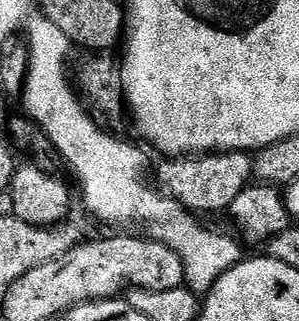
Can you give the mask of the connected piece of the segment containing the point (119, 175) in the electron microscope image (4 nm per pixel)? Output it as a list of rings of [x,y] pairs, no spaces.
[[[43,16],[35,17],[36,18],[32,18],[28,22],[28,42],[26,41],[26,49],[28,51],[28,74],[24,77],[24,84],[22,87],[22,99],[24,98],[24,106],[26,109],[28,109],[29,114],[27,114],[27,117],[31,119],[31,121],[38,127],[39,133],[41,130],[41,132],[48,137],[49,144],[52,145],[58,153],[60,153],[61,160],[64,161],[74,173],[76,173],[76,182],[78,185],[80,185],[80,194],[82,197],[84,197],[84,206],[90,213],[93,214],[94,217],[98,218],[102,222],[105,222],[105,224],[108,226],[136,225],[137,228],[140,229],[137,231],[139,231],[143,237],[154,242],[160,242],[162,245],[165,245],[166,248],[170,248],[178,257],[180,257],[180,263],[184,269],[184,286],[197,296],[207,295],[208,291],[211,290],[212,285],[216,283],[227,270],[233,270],[233,268],[235,268],[235,266],[241,262],[241,243],[237,241],[235,237],[232,237],[232,239],[226,234],[218,234],[214,230],[206,230],[204,227],[199,226],[199,224],[195,222],[195,220],[197,221],[195,215],[190,213],[190,211],[186,209],[182,203],[174,201],[174,199],[161,194],[159,189],[153,188],[151,185],[148,187],[147,184],[144,183],[143,152],[140,151],[134,143],[123,142],[123,140],[120,138],[114,138],[112,135],[110,135],[113,133],[110,133],[107,129],[101,128],[100,124],[96,122],[91,114],[88,113],[83,101],[81,101],[81,99],[78,97],[77,91],[74,89],[73,79],[70,77],[70,70],[68,74],[68,57],[74,53],[74,47],[71,40],[66,36],[66,32],[61,32],[58,28],[54,28],[54,24],[50,24],[50,20],[46,20]]]

